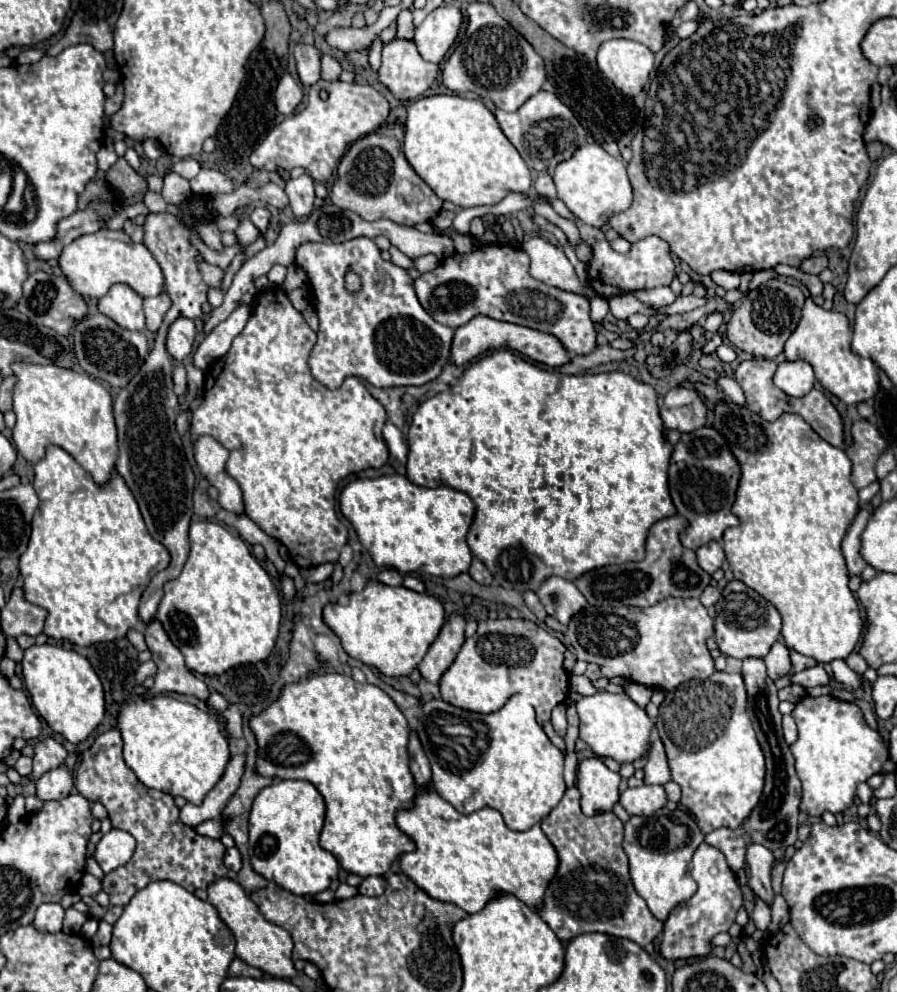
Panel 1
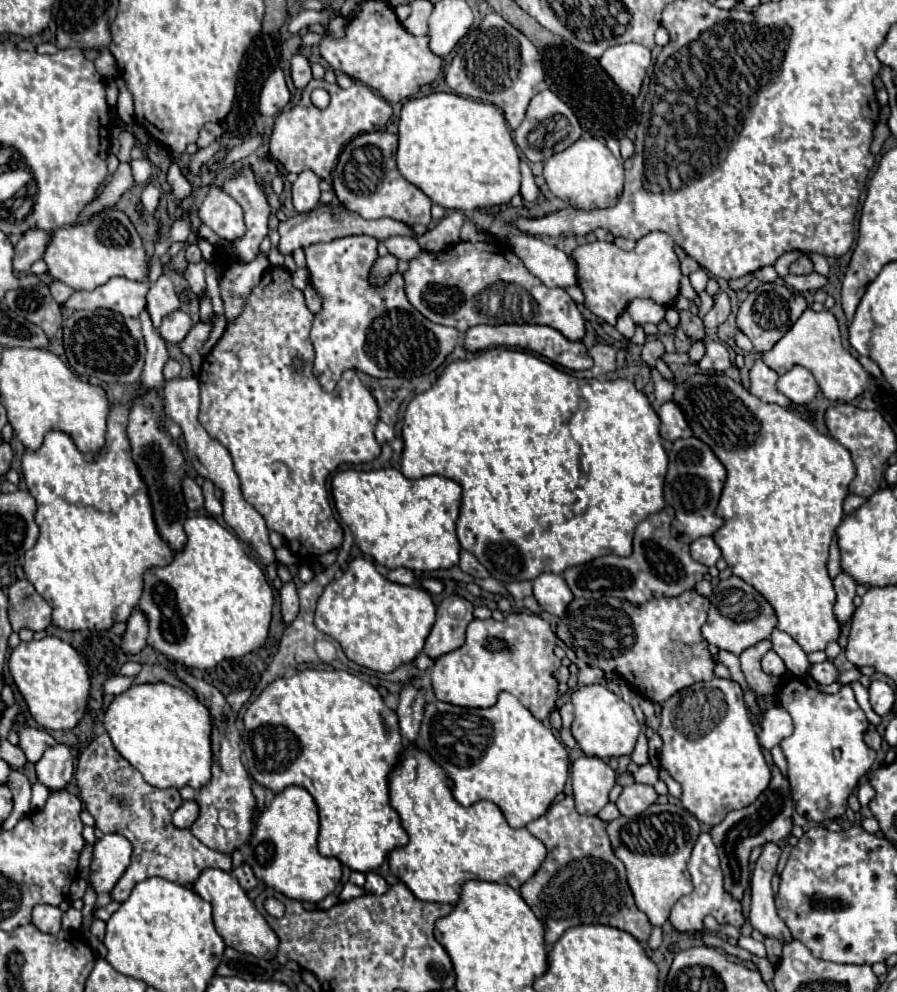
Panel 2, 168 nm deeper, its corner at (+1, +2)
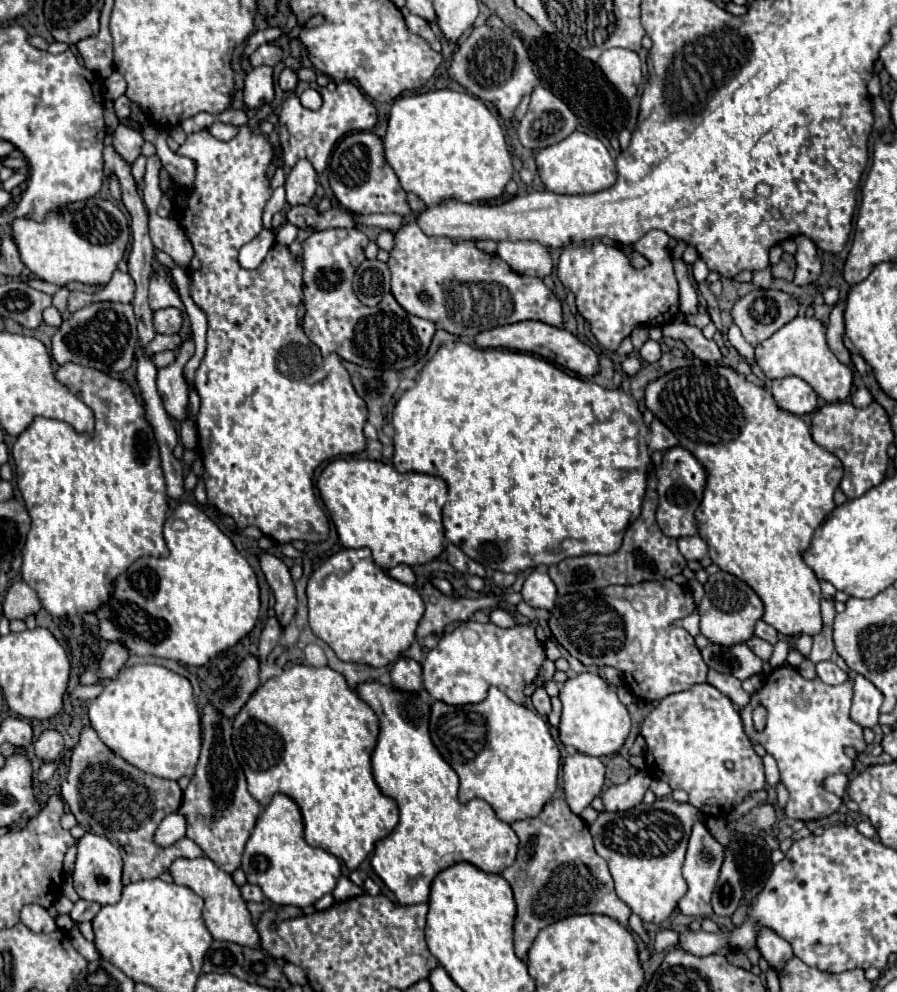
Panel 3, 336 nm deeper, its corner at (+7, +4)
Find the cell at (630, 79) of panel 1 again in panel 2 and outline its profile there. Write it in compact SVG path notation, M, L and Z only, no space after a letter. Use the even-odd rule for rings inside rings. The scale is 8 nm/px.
M638 43L614 45L600 57L602 69L612 77L612 81L626 93L638 95L646 69L650 67L650 49Z

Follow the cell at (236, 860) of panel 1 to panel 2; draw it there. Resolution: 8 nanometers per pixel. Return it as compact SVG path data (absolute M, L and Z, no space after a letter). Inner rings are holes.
M246 863L240 865L240 867L236 867L236 869L232 869L232 875L238 879L238 883L242 885L244 891L250 891L250 889L254 889L258 885L258 879L254 877L252 869Z

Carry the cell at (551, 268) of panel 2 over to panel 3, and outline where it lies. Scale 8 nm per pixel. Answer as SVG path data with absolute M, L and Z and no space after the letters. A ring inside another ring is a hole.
M500 241L496 251L516 273L544 279L552 273L552 257L538 241Z

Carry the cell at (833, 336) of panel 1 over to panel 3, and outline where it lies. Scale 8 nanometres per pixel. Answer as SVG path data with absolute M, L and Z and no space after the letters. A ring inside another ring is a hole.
M796 317L778 329L770 339L756 347L756 363L768 379L782 379L788 375L798 375L822 397L826 403L844 401L852 391L854 371L852 367L838 361L826 343L826 327L816 317Z

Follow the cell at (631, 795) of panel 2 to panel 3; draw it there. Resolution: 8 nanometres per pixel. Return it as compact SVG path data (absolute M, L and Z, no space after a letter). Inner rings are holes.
M638 771L622 785L612 785L604 795L604 809L606 811L628 811L642 803L642 797L650 785L650 777Z

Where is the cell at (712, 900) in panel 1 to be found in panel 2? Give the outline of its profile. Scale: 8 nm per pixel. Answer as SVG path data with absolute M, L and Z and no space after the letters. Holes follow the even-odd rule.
M700 833L694 849L692 849L692 857L688 861L688 871L692 875L692 883L694 883L694 891L682 899L678 899L678 903L672 909L670 921L674 925L674 929L678 931L702 931L702 919L706 915L716 917L720 923L728 923L734 927L742 927L744 917L742 917L742 905L732 899L726 891L724 891L724 877L722 877L722 869L720 869L720 859L718 859L718 851L716 845L710 837L710 833Z

